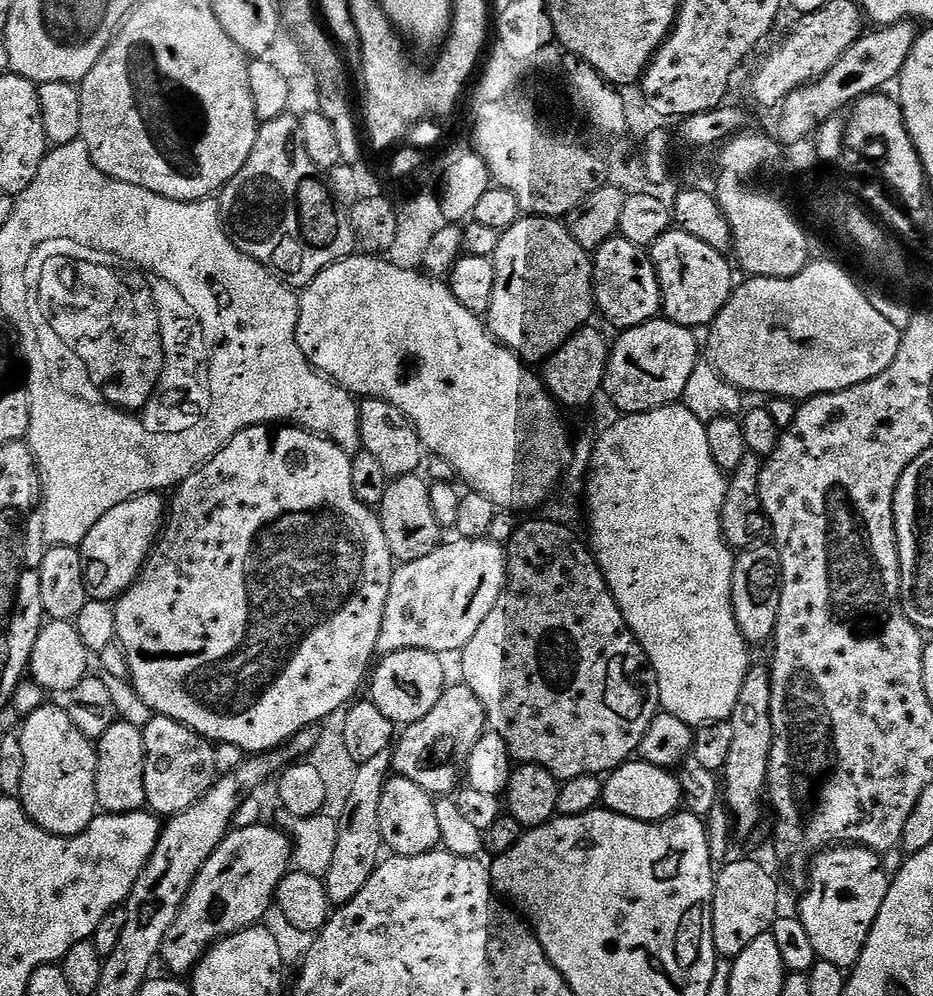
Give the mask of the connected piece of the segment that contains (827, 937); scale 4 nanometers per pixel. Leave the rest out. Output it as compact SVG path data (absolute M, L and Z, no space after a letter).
M833 846L821 851L811 861L810 875L806 880L808 889L800 900L798 919L802 926L806 926L806 934L810 934L810 942L819 959L834 962L834 966L848 970L862 954L866 938L874 926L874 918L878 918L878 910L882 910L882 902L886 898L890 883L889 873L884 873L880 860L881 857L870 848Z

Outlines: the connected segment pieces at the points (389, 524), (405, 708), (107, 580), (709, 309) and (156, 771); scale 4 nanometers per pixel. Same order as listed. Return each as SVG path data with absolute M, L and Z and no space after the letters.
M423 475L397 476L387 485L385 494L378 507L382 534L386 534L386 546L390 546L393 561L401 565L414 562L416 559L425 558L442 543L440 537L440 520L432 509L432 492L428 489L429 481Z
M404 649L385 655L380 661L370 676L370 684L372 680L370 702L378 706L378 710L382 710L382 714L386 714L386 718L390 718L392 724L397 726L413 724L426 718L426 714L430 714L434 706L438 706L438 698L442 698L446 687L443 664L445 661L439 655L422 649Z
M142 492L114 506L114 510L102 514L102 518L94 522L90 534L86 534L78 546L84 560L84 585L91 599L115 601L139 580L166 519L166 500L162 497L160 492Z
M669 230L660 235L652 243L650 255L653 264L656 265L656 277L660 283L663 315L683 328L707 329L726 306L734 291L733 265L729 257L706 246L706 242L694 238L694 234L686 234L679 230Z
M153 715L142 731L147 807L161 817L171 818L194 806L216 783L215 747L213 741L165 716Z

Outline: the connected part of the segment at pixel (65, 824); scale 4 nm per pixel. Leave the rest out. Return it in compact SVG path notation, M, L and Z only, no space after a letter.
M52 702L45 703L43 708L34 710L23 717L24 724L18 729L24 769L22 770L22 786L19 801L26 814L42 830L55 836L77 836L90 826L90 822L98 815L96 802L96 750L91 739L88 739L74 726L67 711L63 707L55 708Z

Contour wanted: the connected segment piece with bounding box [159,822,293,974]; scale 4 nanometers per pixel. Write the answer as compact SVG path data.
M261 822L254 826L233 827L225 836L223 842L210 854L210 858L202 866L202 870L194 878L194 882L188 891L188 897L184 899L184 905L180 908L176 921L170 926L166 938L160 947L159 959L169 968L169 973L191 973L200 963L213 944L224 940L227 936L233 936L243 928L250 928L261 923L260 920L271 909L274 897L282 878L290 871L290 861L293 859L293 845L290 843L289 833L281 831L279 827L268 822Z

